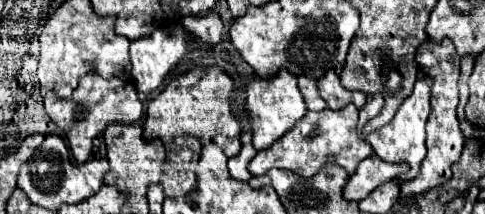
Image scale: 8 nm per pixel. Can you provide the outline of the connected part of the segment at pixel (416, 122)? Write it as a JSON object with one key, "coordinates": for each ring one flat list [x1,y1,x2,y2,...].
{"coordinates":[[419,79,415,83,415,91,411,93,411,97,407,97,407,101,403,101,403,105,399,107,397,115,393,117,393,121,377,131,371,131,371,133,363,133,363,127,369,123,369,119,373,119,377,113,379,113,379,97,369,97,365,107,359,111,359,129,361,129,361,135,365,141,371,143,373,147,373,153,377,157,381,157,383,161,391,161,391,163,407,163,409,165,409,171,399,175,395,181,403,183,403,181,411,181,415,179,415,175,419,173,419,167,421,167,421,161,425,157,425,123,427,123,427,117,429,117,429,97,431,97,431,83,425,79]]}

